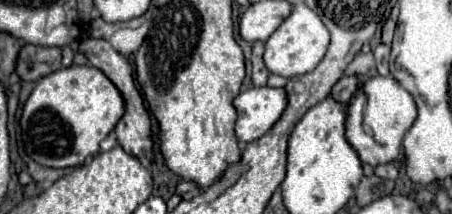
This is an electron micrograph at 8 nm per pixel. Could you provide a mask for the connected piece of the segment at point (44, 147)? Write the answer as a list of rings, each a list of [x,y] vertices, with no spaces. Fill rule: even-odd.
[[[70,66],[60,68],[48,76],[44,76],[40,82],[36,82],[30,98],[24,104],[22,110],[22,140],[26,146],[26,152],[32,160],[36,160],[42,166],[52,168],[70,168],[80,166],[88,156],[98,154],[100,142],[114,130],[116,122],[124,116],[124,98],[120,90],[106,78],[106,74],[94,66]]]

